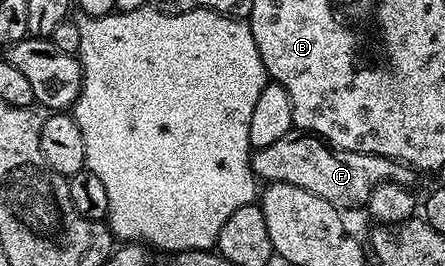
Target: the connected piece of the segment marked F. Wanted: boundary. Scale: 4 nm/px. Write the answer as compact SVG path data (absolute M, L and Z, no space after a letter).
M290 133L275 141L275 145L256 148L252 152L253 174L258 180L265 179L266 184L286 183L299 185L307 193L323 197L333 207L364 208L369 195L381 183L412 184L414 168L396 159L382 155L360 155L354 151L338 151L329 146L324 139L312 133Z

